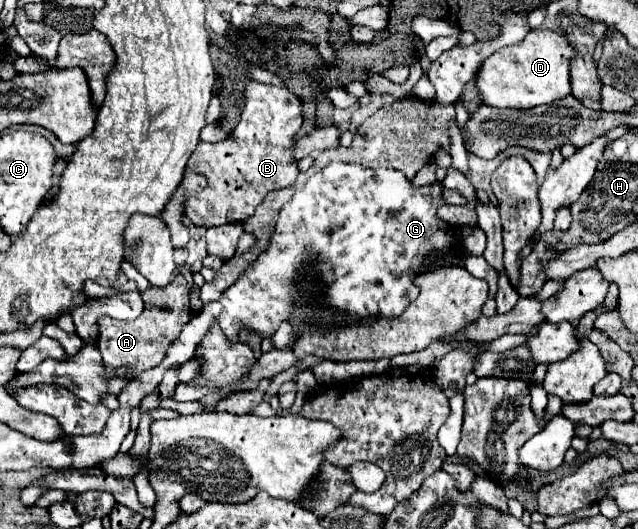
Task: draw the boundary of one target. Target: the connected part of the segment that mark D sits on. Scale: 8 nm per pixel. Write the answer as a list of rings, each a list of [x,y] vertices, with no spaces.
[[[535,29],[519,45],[511,49],[499,49],[479,69],[477,91],[485,105],[491,107],[511,107],[511,109],[531,109],[543,103],[557,101],[571,93],[569,67],[575,57],[575,47],[557,31]]]

